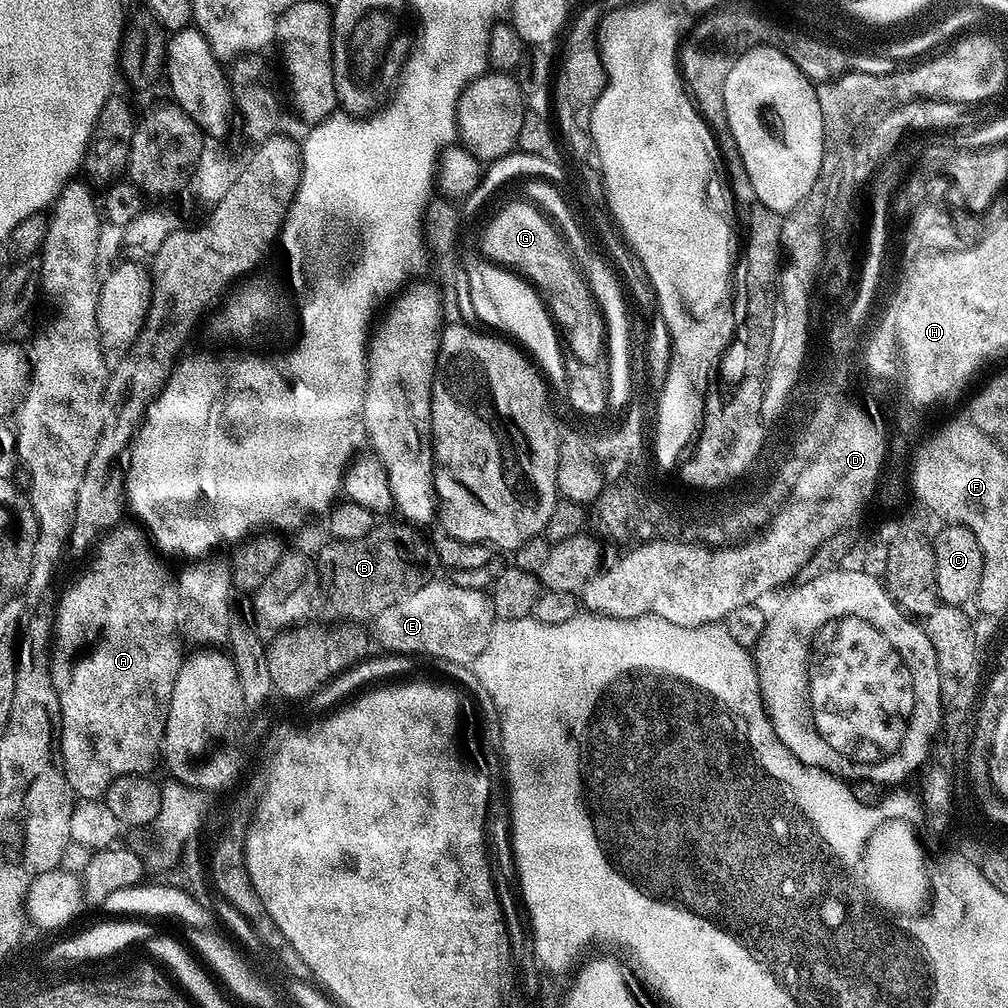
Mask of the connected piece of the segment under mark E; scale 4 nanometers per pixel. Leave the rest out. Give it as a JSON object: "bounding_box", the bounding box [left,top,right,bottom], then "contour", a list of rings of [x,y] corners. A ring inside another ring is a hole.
{"bounding_box":[374,578,497,665],"contour":[[[447,578],[429,579],[414,594],[406,594],[394,606],[382,610],[374,621],[381,649],[389,653],[433,656],[452,664],[471,665],[486,650],[488,635],[497,619],[495,607],[487,591],[463,588]]]}

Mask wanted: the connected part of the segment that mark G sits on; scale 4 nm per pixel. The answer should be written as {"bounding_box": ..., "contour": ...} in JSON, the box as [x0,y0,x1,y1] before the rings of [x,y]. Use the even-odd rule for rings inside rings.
{"bounding_box":[482,206,605,364],"contour":[[[517,206],[491,217],[487,224],[488,227],[482,233],[487,237],[488,252],[505,269],[526,277],[540,293],[563,343],[568,343],[570,356],[582,364],[592,363],[593,358],[605,356],[605,336],[600,331],[603,314],[595,298],[588,298],[591,291],[584,291],[584,285],[572,272],[568,257],[563,257],[560,245],[556,244],[556,236],[553,236],[545,220],[530,208]]]}

